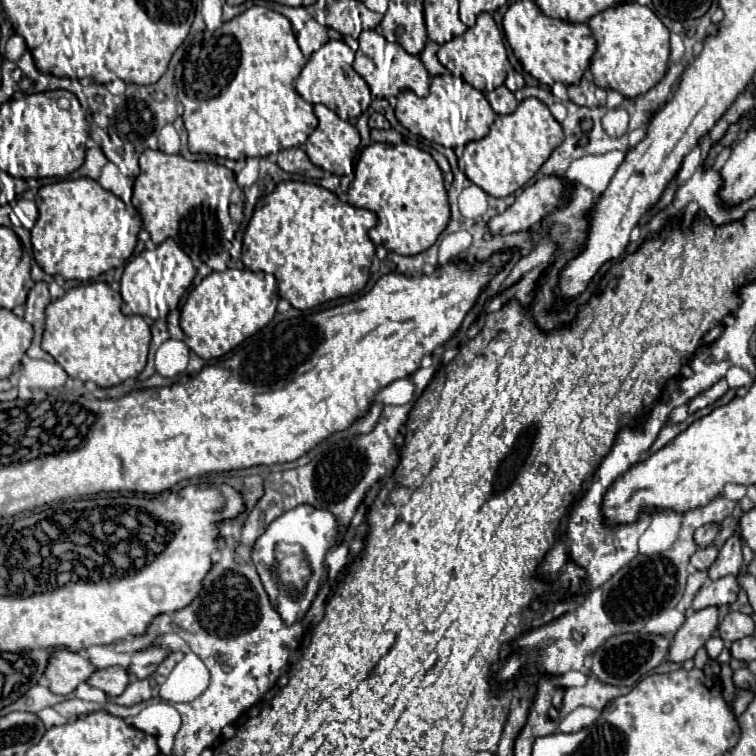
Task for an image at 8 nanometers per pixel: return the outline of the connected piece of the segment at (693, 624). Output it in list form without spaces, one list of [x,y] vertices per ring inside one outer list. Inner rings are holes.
[[[706,607],[702,611],[694,611],[688,615],[686,623],[676,631],[674,641],[668,651],[668,661],[684,663],[696,655],[700,647],[708,641],[708,637],[718,627],[718,607]]]

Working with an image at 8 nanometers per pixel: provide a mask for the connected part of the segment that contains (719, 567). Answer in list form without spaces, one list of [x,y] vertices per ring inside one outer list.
[[[734,533],[724,543],[724,547],[720,549],[718,559],[708,569],[708,577],[712,581],[720,579],[720,577],[726,577],[726,575],[738,575],[738,571],[742,567],[742,549],[740,549],[740,545],[742,545],[742,539],[740,539],[738,533]]]

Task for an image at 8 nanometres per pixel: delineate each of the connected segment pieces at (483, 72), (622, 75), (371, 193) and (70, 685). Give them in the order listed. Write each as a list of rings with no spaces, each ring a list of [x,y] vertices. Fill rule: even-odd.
[[[480,13],[474,27],[470,27],[464,35],[454,37],[452,41],[444,43],[438,51],[438,59],[446,68],[446,73],[458,75],[460,79],[466,79],[472,87],[476,87],[482,93],[488,93],[488,91],[500,87],[506,79],[508,55],[506,55],[506,47],[502,43],[500,29],[496,27],[490,13]],[[464,57],[466,57],[466,65],[462,65]]]
[[[628,1],[618,7],[610,7],[588,21],[596,39],[596,53],[590,63],[594,83],[602,89],[614,89],[620,95],[634,99],[650,91],[668,69],[670,57],[670,31],[648,7]]]
[[[370,143],[356,163],[348,203],[378,215],[378,225],[370,229],[374,245],[382,245],[398,255],[418,255],[436,243],[450,221],[443,176],[432,155],[418,147],[408,143]]]
[[[60,649],[52,655],[46,669],[46,677],[50,679],[50,691],[58,695],[68,695],[80,683],[88,681],[94,671],[96,667],[90,663],[90,659],[68,649]]]

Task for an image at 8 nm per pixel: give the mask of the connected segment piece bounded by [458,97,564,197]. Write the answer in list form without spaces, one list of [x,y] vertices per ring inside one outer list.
[[[530,97],[524,99],[514,113],[504,117],[498,115],[486,137],[470,141],[465,146],[464,155],[458,159],[458,166],[474,185],[484,189],[488,195],[506,197],[530,181],[562,141],[562,127],[552,117],[550,109],[542,101]]]

